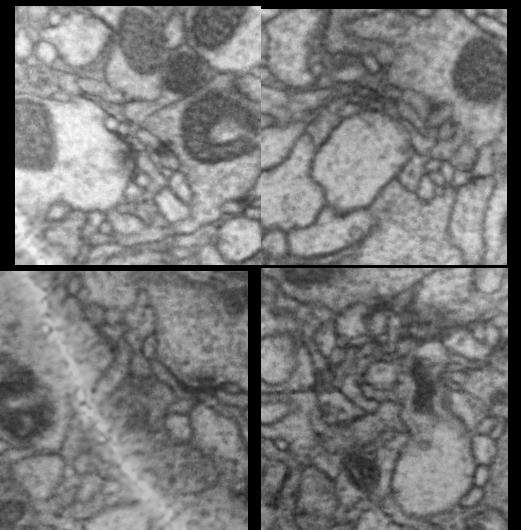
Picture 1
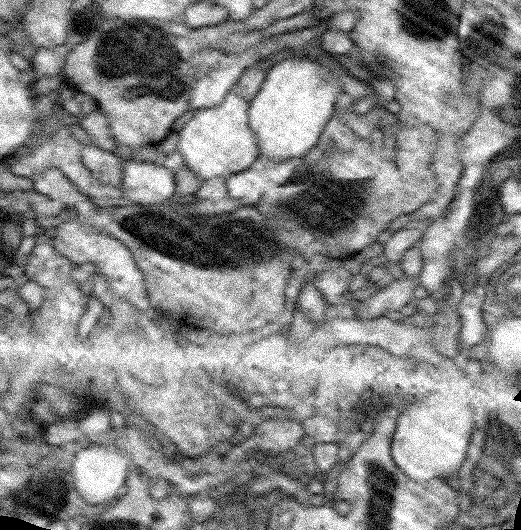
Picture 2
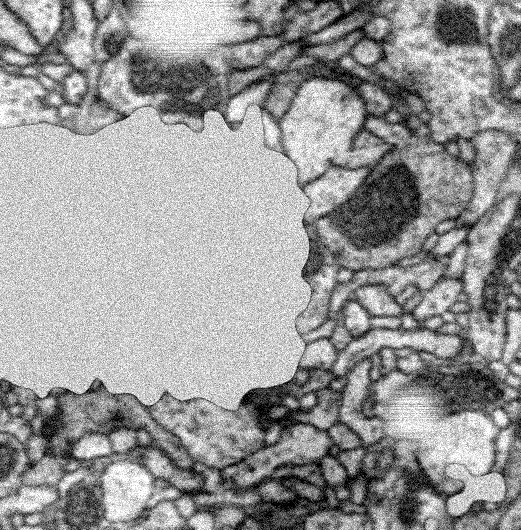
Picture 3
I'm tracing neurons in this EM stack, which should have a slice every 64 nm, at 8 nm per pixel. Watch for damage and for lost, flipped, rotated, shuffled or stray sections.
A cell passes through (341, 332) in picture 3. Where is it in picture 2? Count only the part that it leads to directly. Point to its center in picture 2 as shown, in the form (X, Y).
(300, 331)

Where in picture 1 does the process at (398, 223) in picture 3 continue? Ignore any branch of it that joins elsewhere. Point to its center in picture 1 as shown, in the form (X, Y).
(410, 246)

